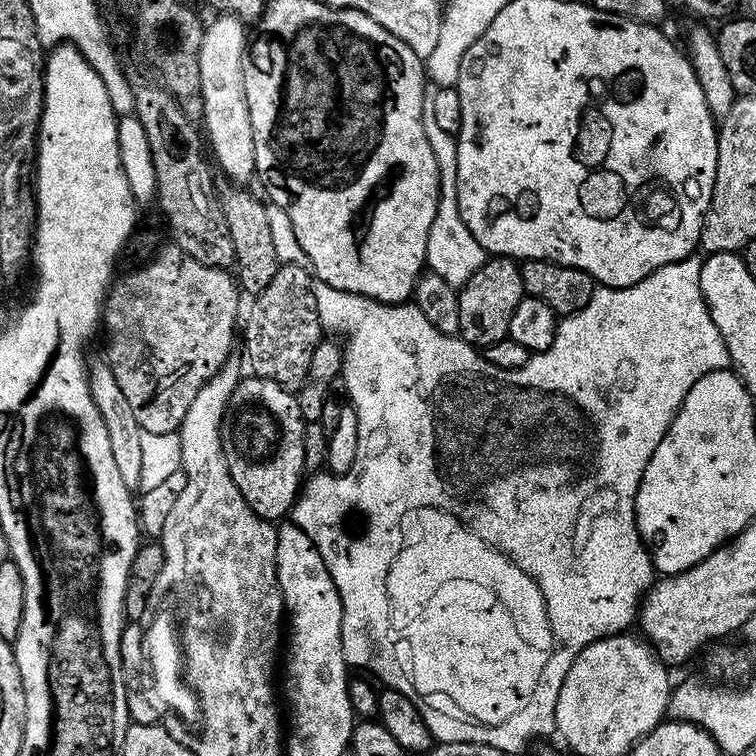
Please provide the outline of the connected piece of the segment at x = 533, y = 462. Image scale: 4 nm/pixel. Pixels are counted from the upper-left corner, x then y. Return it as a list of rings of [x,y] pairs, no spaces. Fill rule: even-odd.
[[[693,254],[670,266],[662,266],[654,270],[646,278],[642,278],[642,282],[629,288],[596,287],[587,306],[575,312],[573,316],[563,317],[557,323],[556,337],[552,345],[545,352],[529,355],[526,366],[518,370],[502,370],[491,364],[472,345],[461,340],[459,335],[440,333],[427,321],[422,310],[412,302],[383,304],[377,300],[371,300],[369,296],[360,296],[357,292],[343,292],[327,286],[316,288],[321,329],[325,333],[336,334],[332,332],[338,331],[340,324],[344,324],[344,336],[348,339],[342,344],[344,354],[342,384],[344,380],[348,400],[352,403],[352,412],[356,415],[353,417],[354,423],[358,426],[358,450],[346,471],[329,474],[327,471],[320,470],[309,475],[290,516],[314,542],[318,554],[322,554],[322,562],[326,562],[330,578],[334,578],[334,586],[342,602],[340,637],[344,661],[353,669],[369,668],[381,680],[381,685],[393,688],[395,692],[401,692],[404,696],[410,694],[408,680],[404,680],[404,676],[396,676],[396,668],[392,668],[392,661],[395,659],[393,656],[388,656],[389,642],[382,641],[380,636],[376,636],[376,632],[385,633],[390,630],[392,611],[388,601],[386,569],[389,560],[393,558],[393,553],[396,552],[398,522],[401,522],[406,511],[412,510],[415,505],[436,505],[435,510],[439,515],[448,516],[448,519],[453,520],[464,532],[475,536],[476,540],[484,544],[489,552],[495,552],[496,556],[500,556],[504,564],[512,564],[512,568],[516,568],[516,572],[520,572],[520,576],[527,578],[528,584],[536,588],[536,593],[540,595],[540,604],[544,604],[544,624],[548,624],[548,656],[544,656],[544,664],[540,664],[540,672],[536,672],[536,680],[532,680],[532,692],[524,696],[524,704],[520,708],[516,708],[514,712],[508,713],[508,716],[497,721],[480,720],[480,716],[468,716],[468,712],[452,712],[449,708],[436,708],[436,704],[432,704],[432,712],[444,716],[444,724],[452,724],[452,728],[456,728],[456,732],[448,732],[448,736],[452,736],[452,744],[485,744],[494,746],[505,754],[512,754],[512,752],[522,751],[531,740],[536,740],[539,736],[553,735],[556,732],[557,689],[544,687],[552,676],[555,664],[559,660],[565,665],[572,664],[577,654],[586,646],[590,646],[593,640],[618,636],[625,630],[631,629],[628,628],[631,624],[633,627],[641,599],[654,583],[652,554],[644,539],[640,537],[640,531],[636,525],[636,495],[638,486],[642,482],[642,474],[646,470],[646,462],[650,462],[654,450],[658,450],[658,442],[662,442],[686,394],[690,394],[690,386],[694,386],[694,382],[698,382],[698,378],[706,374],[725,371],[730,364],[726,342],[718,326],[714,326],[714,318],[710,318],[710,310],[702,298],[700,275],[703,265],[703,259]],[[456,428],[476,428],[476,432],[472,432],[476,440],[469,442],[468,432],[456,432]],[[436,460],[440,463],[440,494],[446,503],[442,500],[438,501],[436,495]]]

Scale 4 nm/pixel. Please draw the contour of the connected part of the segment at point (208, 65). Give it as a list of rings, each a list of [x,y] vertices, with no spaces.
[[[220,14],[213,24],[204,30],[202,46],[198,54],[200,75],[200,107],[202,109],[202,132],[210,149],[215,167],[232,180],[252,180],[254,166],[254,136],[250,134],[250,116],[244,94],[244,61],[246,59],[245,21],[237,16]]]

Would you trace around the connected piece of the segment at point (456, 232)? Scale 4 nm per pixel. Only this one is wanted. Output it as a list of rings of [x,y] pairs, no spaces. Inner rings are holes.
[[[431,106],[424,110],[424,129],[426,138],[430,138],[430,150],[434,150],[434,158],[438,162],[440,171],[440,191],[446,198],[438,202],[438,210],[434,214],[434,226],[430,226],[430,238],[426,242],[426,266],[434,275],[448,282],[454,289],[461,289],[464,283],[489,260],[489,253],[466,230],[466,222],[462,222],[462,214],[458,210],[458,194],[456,193],[456,137],[438,127],[434,119],[434,110]]]

